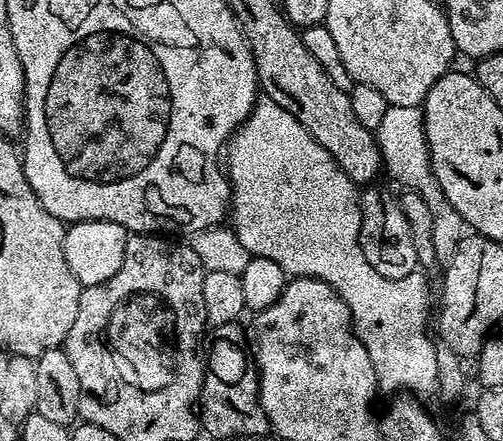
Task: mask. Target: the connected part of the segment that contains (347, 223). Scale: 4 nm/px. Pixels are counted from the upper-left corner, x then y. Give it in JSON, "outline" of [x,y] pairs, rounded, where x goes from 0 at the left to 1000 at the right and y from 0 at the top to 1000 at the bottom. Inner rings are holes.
{"outline":[[[533,222],[513,224],[493,268],[479,281],[479,288],[455,311],[451,342],[443,354],[443,372],[451,383],[455,433],[459,438],[459,469],[451,490],[457,501],[463,497],[463,501],[459,501],[463,528],[471,533],[475,549],[483,549],[483,558],[495,569],[497,580],[539,585],[539,594],[551,596],[567,617],[569,628],[588,630],[592,626],[626,626],[630,633],[650,639],[670,660],[674,676],[682,676],[682,685],[690,685],[694,710],[702,714],[702,748],[708,753],[714,776],[722,776],[730,803],[738,803],[738,830],[746,830],[750,878],[759,891],[867,891],[871,887],[871,875],[865,771],[857,760],[857,753],[857,764],[853,764],[853,753],[845,746],[851,735],[853,741],[857,735],[857,707],[853,717],[853,635],[845,628],[851,624],[847,624],[843,615],[831,612],[819,617],[815,626],[803,626],[801,630],[761,630],[761,621],[753,621],[753,612],[746,612],[746,603],[738,603],[738,594],[730,594],[730,585],[722,585],[722,567],[718,565],[718,551],[714,549],[718,465],[714,460],[712,420],[704,417],[698,404],[690,404],[690,395],[670,374],[666,358],[658,358],[658,349],[650,349],[650,340],[642,340],[642,331],[634,331],[634,322],[626,322],[626,313],[618,313],[618,304],[610,304],[610,295],[602,295],[594,268],[586,268],[586,259],[563,249],[563,240],[555,240],[555,231],[547,231]]]}

